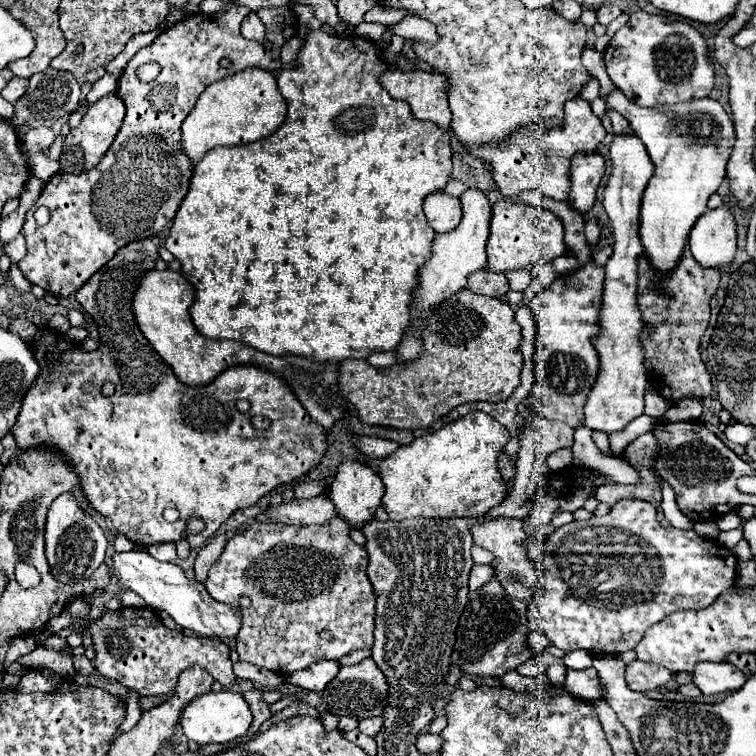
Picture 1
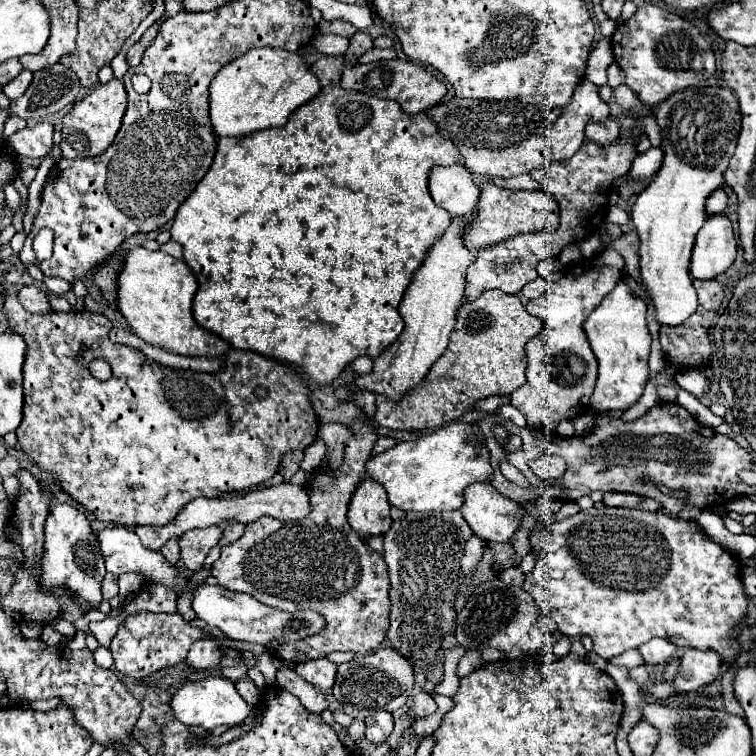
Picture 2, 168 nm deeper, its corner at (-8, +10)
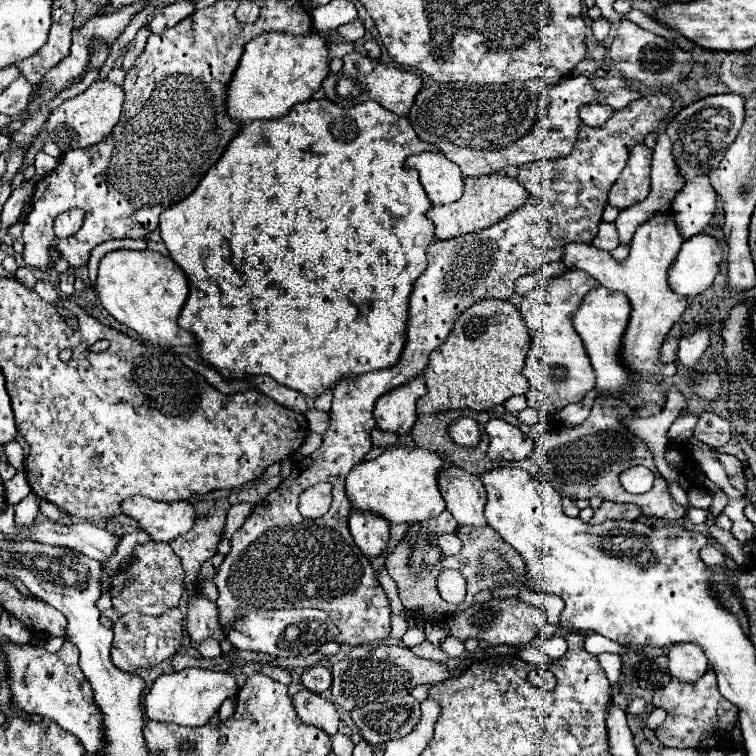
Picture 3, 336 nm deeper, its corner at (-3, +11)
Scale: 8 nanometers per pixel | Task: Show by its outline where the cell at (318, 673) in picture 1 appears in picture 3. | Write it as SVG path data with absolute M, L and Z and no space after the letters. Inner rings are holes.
M318 663L314 667L308 667L300 679L302 679L302 687L306 687L314 693L324 693L332 683L332 673L324 665Z

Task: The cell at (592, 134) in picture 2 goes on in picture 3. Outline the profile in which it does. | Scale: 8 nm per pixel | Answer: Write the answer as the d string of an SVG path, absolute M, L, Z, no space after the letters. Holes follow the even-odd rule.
M598 103L584 105L584 107L580 109L580 119L582 119L586 125L590 125L590 127L602 127L612 115L614 115L614 109L612 109L612 107L598 105Z

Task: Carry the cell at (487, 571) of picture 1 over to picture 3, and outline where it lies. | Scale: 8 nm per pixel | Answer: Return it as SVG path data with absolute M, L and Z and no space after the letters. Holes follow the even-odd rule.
M442 535L436 539L436 543L442 547L444 555L456 555L462 551L462 541L458 539L458 535Z

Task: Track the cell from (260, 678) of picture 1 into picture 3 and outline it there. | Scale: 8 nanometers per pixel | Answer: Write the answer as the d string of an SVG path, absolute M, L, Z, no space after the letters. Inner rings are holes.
M300 689L292 697L292 705L298 713L298 717L308 723L324 729L328 735L334 735L338 731L338 711L332 701L324 699L318 693L310 693L308 689Z

